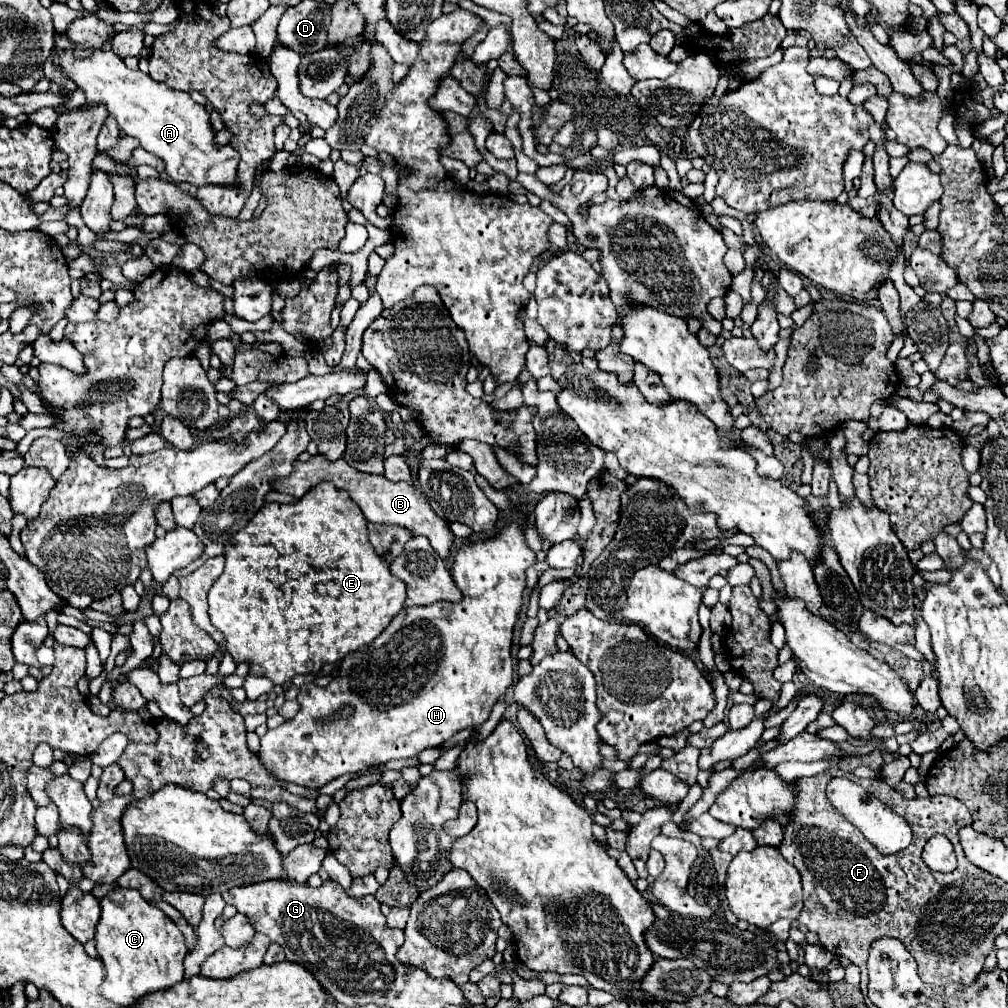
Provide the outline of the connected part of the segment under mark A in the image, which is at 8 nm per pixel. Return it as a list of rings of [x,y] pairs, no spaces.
[[[66,34],[56,36],[54,52],[62,52],[62,56],[56,56],[56,64],[68,74],[70,80],[76,82],[78,88],[84,90],[88,106],[104,102],[108,114],[116,118],[118,128],[128,136],[138,138],[146,152],[158,156],[164,162],[166,174],[176,184],[188,182],[194,186],[240,186],[236,176],[238,152],[230,144],[216,144],[210,114],[204,106],[194,104],[188,92],[154,82],[140,70],[130,70],[114,52],[96,50],[90,58],[76,60],[74,46]]]

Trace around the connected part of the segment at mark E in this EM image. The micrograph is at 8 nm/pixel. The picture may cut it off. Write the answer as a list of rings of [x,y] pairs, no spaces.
[[[322,482],[318,486],[314,486],[304,498],[300,498],[296,504],[278,504],[278,502],[270,502],[264,504],[258,514],[240,530],[236,532],[228,542],[226,542],[226,568],[222,572],[222,576],[214,582],[214,586],[208,592],[208,604],[210,604],[210,618],[212,624],[224,634],[226,640],[226,648],[232,654],[234,662],[246,662],[250,666],[250,674],[254,676],[266,676],[270,678],[274,684],[284,684],[288,680],[292,680],[298,674],[316,674],[322,670],[324,664],[332,664],[342,660],[346,654],[368,646],[388,624],[390,620],[404,608],[404,600],[406,600],[406,586],[402,580],[394,578],[390,574],[390,564],[378,556],[370,544],[368,538],[368,528],[366,528],[366,518],[362,514],[362,510],[358,510],[358,504],[350,500],[350,496],[342,490],[338,490],[334,484],[330,482]]]

